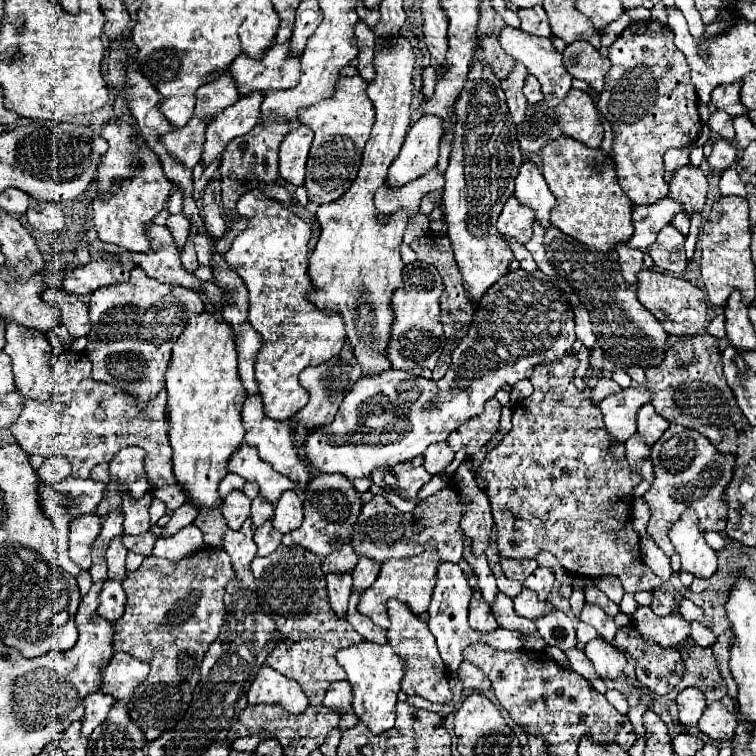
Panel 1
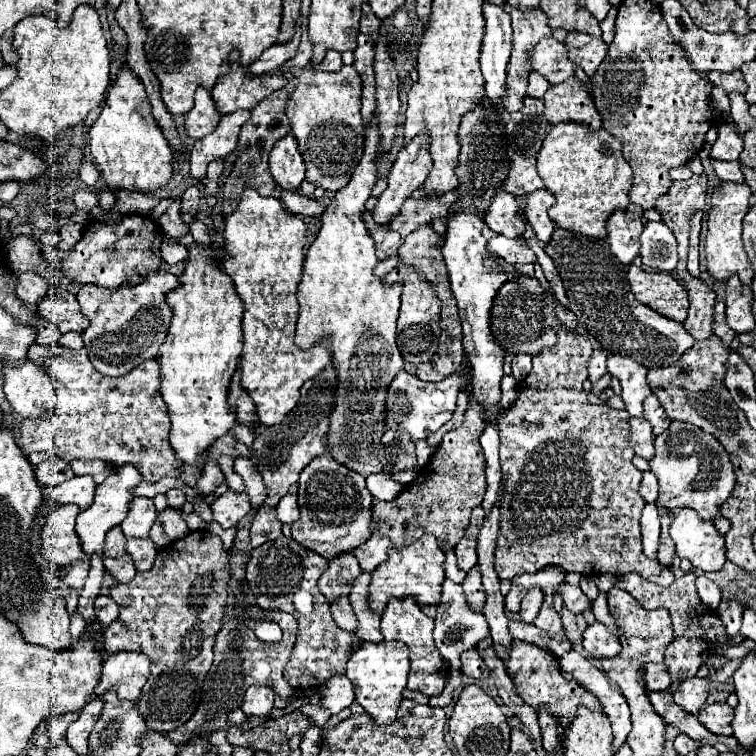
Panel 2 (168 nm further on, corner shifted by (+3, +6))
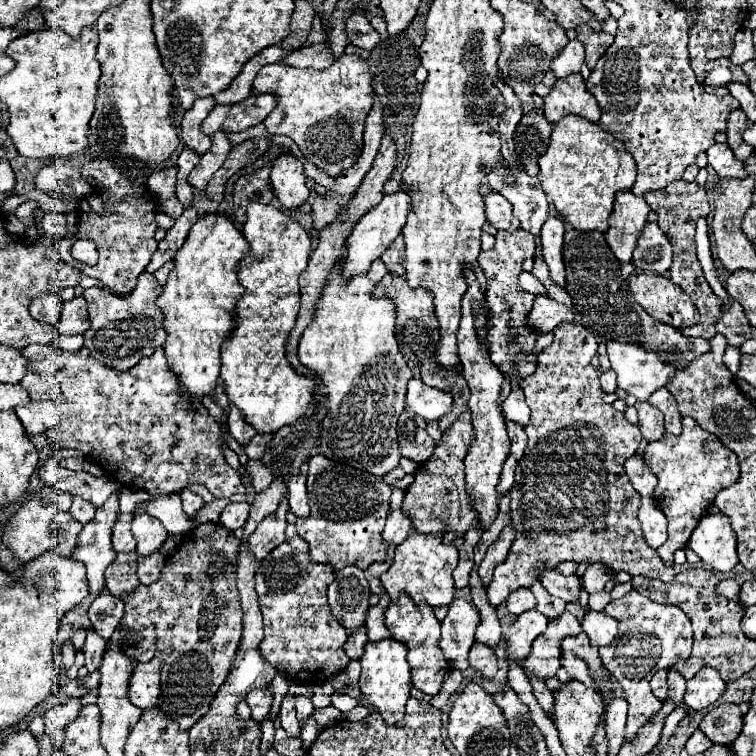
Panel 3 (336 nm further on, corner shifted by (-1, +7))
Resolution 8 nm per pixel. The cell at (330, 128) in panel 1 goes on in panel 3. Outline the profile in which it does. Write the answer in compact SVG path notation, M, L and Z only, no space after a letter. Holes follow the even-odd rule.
M342 55L332 67L324 71L296 69L284 63L264 65L256 75L252 87L256 93L274 93L278 97L276 109L264 119L268 133L290 137L300 147L302 155L320 171L324 171L330 177L338 177L340 173L344 173L344 169L350 169L356 163L356 157L360 157L364 123L372 107L372 93L374 93L372 75L364 59L360 59L358 55Z

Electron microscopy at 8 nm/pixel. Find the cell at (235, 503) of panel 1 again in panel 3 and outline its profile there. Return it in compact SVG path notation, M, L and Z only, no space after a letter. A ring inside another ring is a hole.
M244 501L242 503L228 503L220 515L220 523L230 531L244 527L246 517L248 517L248 509L250 509L250 505Z

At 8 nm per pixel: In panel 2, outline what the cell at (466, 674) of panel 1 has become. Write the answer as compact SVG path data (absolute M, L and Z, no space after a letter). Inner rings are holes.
M476 648L466 650L462 654L462 672L466 676L470 676L470 678L476 678L476 680L482 680L482 678L490 676L490 670L484 664L484 660L480 658L480 652Z

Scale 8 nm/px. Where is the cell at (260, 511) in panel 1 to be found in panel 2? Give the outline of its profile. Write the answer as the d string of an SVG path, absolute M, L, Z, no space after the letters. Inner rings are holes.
M236 458L234 460L234 472L242 476L250 504L252 504L254 510L258 510L264 504L264 498L266 498L266 488L264 488L260 472L256 470L256 466L248 458Z

